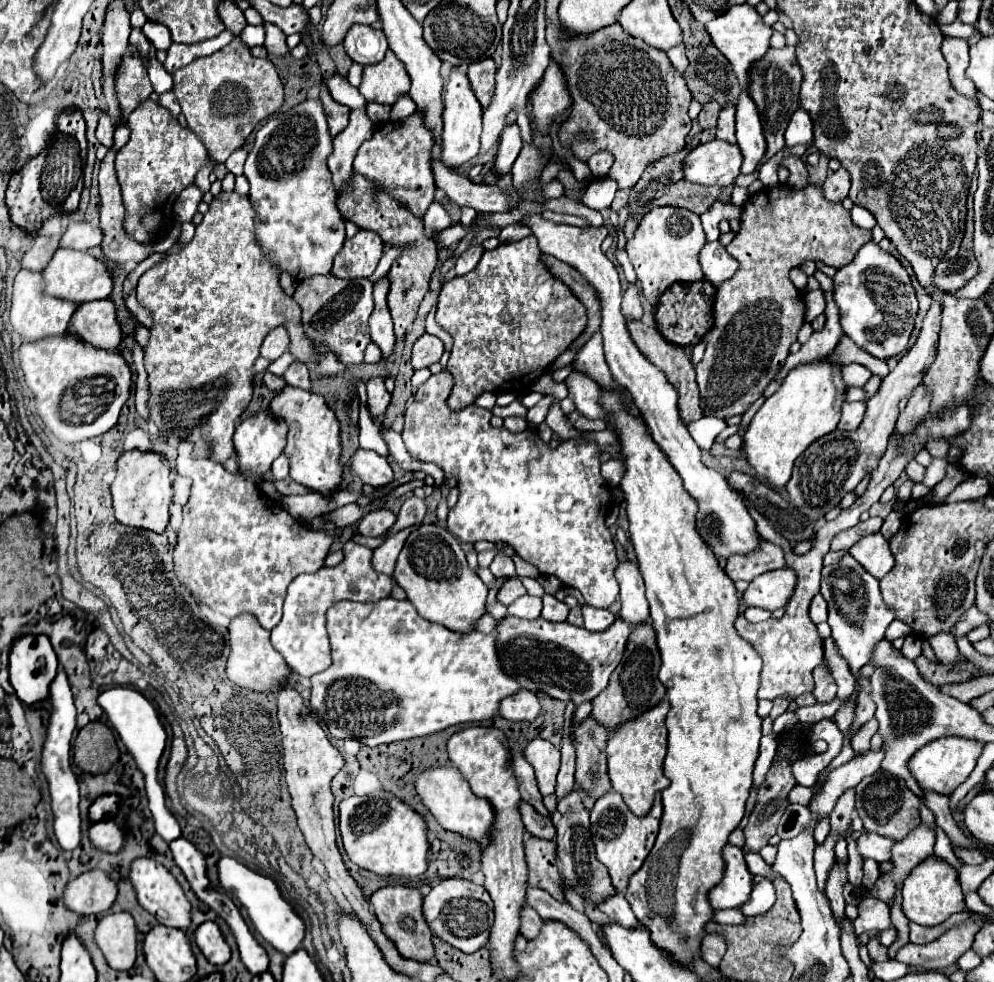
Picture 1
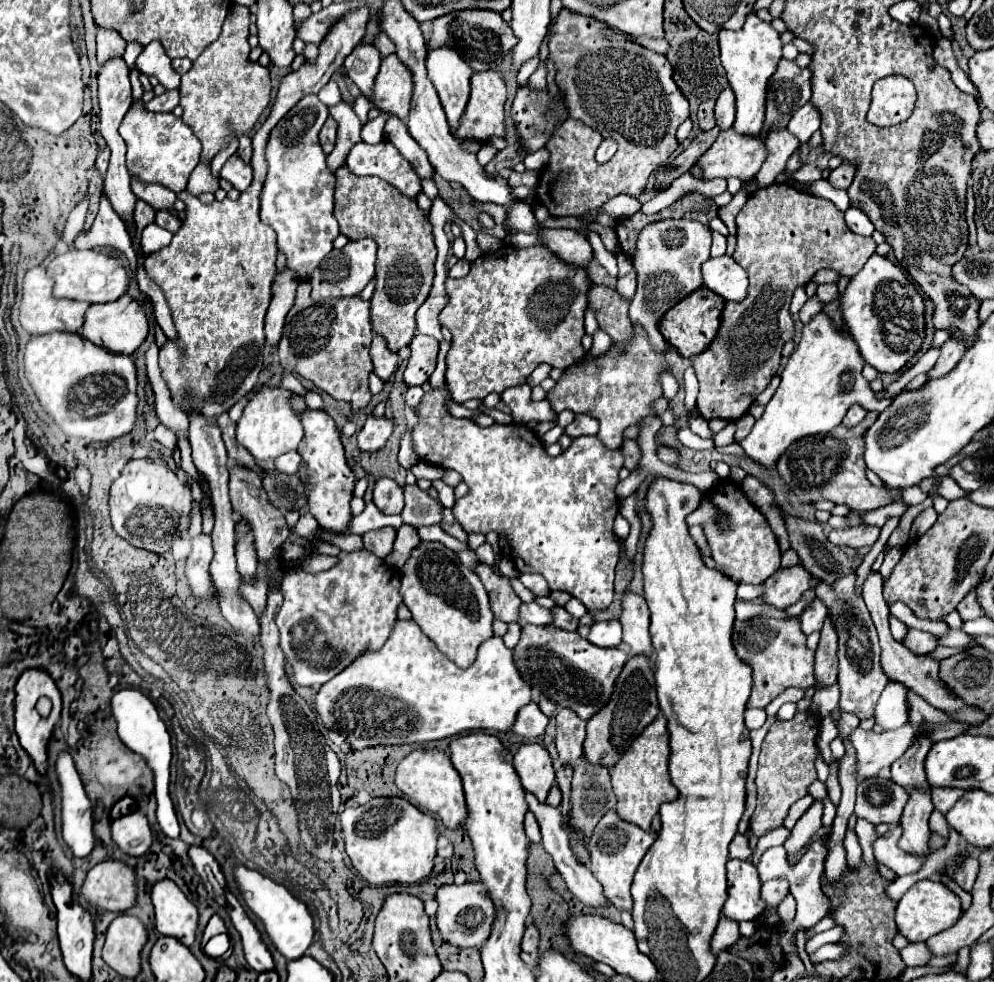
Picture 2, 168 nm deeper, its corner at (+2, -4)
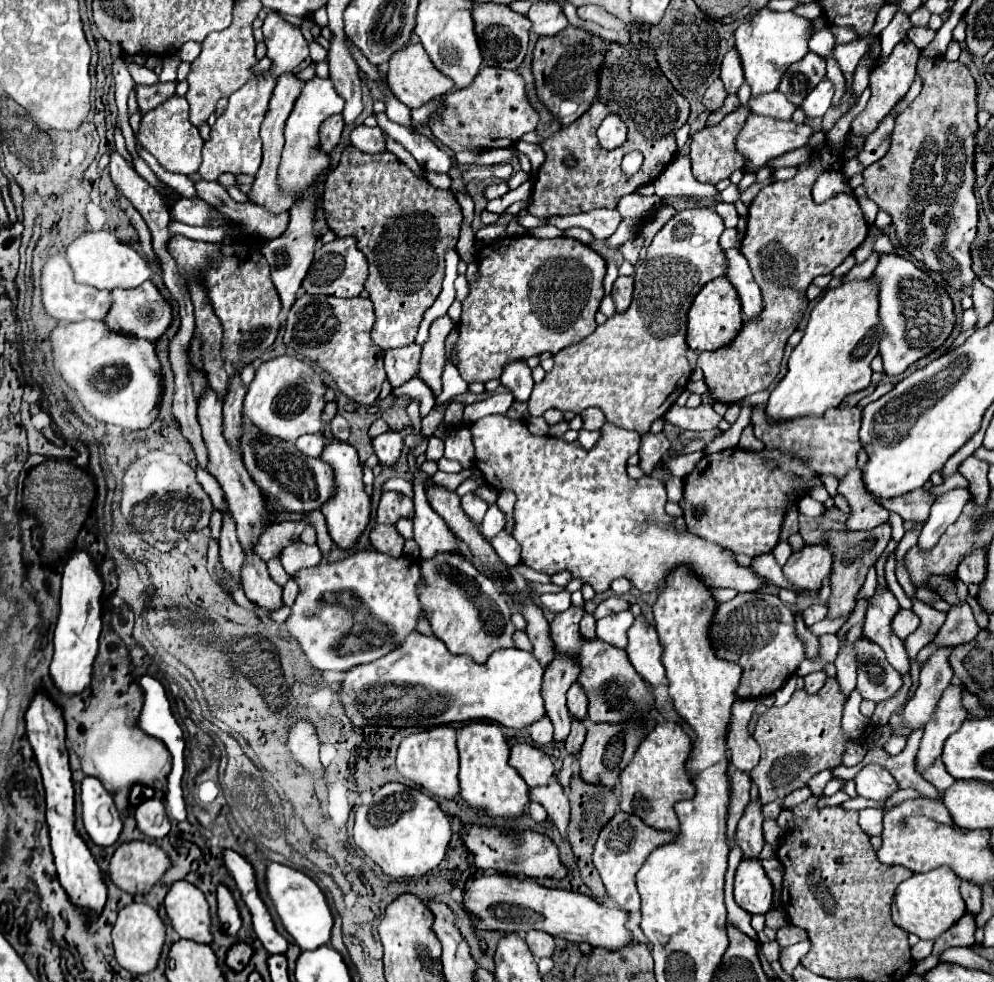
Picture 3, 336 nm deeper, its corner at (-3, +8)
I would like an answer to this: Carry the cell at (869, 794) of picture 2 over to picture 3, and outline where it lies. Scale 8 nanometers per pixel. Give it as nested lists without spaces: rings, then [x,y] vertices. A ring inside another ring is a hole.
[[[879,765],[863,767],[855,777],[855,785],[857,785],[857,793],[871,801],[889,799],[895,791],[899,791],[895,777]]]

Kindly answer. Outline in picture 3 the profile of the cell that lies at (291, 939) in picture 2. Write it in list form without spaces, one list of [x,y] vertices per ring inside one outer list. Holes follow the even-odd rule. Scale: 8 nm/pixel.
[[[269,863],[265,871],[265,881],[267,881],[267,893],[275,905],[275,911],[287,929],[287,933],[295,939],[295,943],[307,951],[307,949],[317,949],[325,945],[331,937],[331,927],[333,927],[333,917],[329,911],[329,905],[325,901],[323,891],[315,885],[311,877],[307,877],[303,871],[297,871],[293,867],[281,865],[281,863]]]

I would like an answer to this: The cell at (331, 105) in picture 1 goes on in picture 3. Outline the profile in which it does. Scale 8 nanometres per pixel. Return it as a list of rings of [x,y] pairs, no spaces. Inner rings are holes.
[[[339,113],[329,117],[327,121],[323,121],[323,125],[319,129],[319,139],[321,139],[321,149],[325,153],[331,153],[331,149],[339,143],[343,127],[345,127],[345,123],[343,123],[343,117]]]

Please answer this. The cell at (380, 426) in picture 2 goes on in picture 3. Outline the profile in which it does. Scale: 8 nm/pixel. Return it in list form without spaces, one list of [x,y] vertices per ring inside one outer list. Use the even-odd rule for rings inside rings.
[[[387,429],[385,433],[373,437],[371,445],[373,445],[373,451],[383,465],[393,465],[403,449],[403,437],[395,429]]]

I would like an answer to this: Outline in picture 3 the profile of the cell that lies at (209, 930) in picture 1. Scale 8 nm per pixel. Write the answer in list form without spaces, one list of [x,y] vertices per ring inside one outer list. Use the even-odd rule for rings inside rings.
[[[217,887],[217,903],[219,903],[219,923],[229,923],[229,935],[237,935],[239,927],[241,927],[241,917],[237,911],[237,905],[229,893],[227,887]]]

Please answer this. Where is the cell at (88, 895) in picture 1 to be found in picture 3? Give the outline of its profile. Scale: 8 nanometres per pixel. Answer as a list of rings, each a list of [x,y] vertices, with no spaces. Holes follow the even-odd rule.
[[[131,841],[115,849],[107,873],[121,891],[141,895],[151,891],[169,865],[169,857],[155,843]]]

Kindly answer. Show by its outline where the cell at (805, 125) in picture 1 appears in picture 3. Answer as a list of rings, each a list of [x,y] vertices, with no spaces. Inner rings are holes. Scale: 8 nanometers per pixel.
[[[821,81],[807,97],[805,101],[799,105],[799,109],[805,113],[807,119],[813,117],[823,117],[825,111],[831,105],[831,97],[833,97],[833,83],[831,81]]]

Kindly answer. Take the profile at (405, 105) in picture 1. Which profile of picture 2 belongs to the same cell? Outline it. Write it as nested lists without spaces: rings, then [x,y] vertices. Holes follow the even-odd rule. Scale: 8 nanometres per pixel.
[[[378,115],[376,119],[368,121],[364,127],[362,127],[362,139],[366,143],[378,143],[380,139],[384,139],[382,131],[384,131],[384,121],[386,121],[386,115]]]

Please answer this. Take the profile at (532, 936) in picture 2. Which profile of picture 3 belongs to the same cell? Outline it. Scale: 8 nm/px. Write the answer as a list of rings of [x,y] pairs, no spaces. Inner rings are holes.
[[[529,931],[527,937],[525,937],[531,953],[535,955],[535,959],[541,959],[541,957],[551,957],[553,955],[553,949],[555,949],[555,943],[553,943],[553,937],[547,935],[547,933],[541,933],[541,931]]]

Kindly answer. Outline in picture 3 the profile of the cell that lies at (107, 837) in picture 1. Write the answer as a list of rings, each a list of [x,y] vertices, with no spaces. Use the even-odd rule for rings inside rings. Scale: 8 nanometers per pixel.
[[[147,799],[135,809],[137,829],[149,839],[161,839],[169,833],[169,817],[159,799]]]

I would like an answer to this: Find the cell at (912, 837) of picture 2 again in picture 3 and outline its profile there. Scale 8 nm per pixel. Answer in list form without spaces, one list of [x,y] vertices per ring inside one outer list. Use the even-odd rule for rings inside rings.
[[[955,681],[945,689],[941,701],[937,703],[933,719],[925,727],[917,761],[915,761],[915,769],[919,775],[923,775],[923,771],[927,771],[935,763],[935,759],[943,751],[945,739],[951,733],[955,733],[967,717],[969,715],[961,705],[961,683]]]

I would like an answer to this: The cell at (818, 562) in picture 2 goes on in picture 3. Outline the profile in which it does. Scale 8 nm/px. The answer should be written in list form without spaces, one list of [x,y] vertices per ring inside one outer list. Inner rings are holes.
[[[883,523],[871,531],[825,531],[825,545],[833,553],[833,571],[829,575],[831,581],[831,595],[829,595],[829,619],[841,619],[847,617],[855,607],[855,597],[865,581],[867,569],[875,565],[877,557],[883,553],[891,539],[891,525]]]

